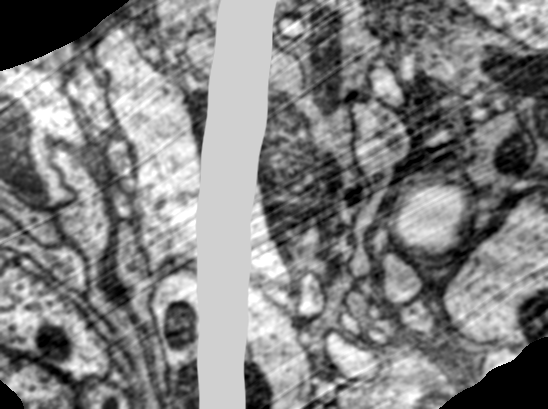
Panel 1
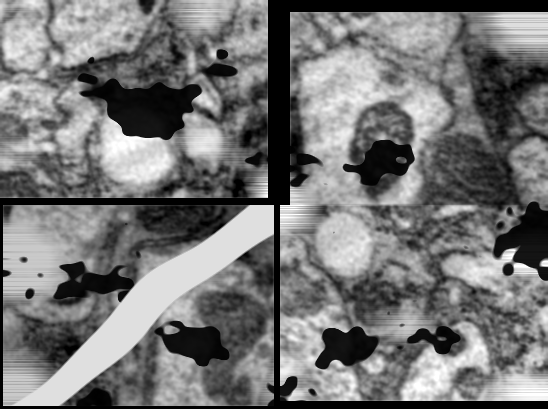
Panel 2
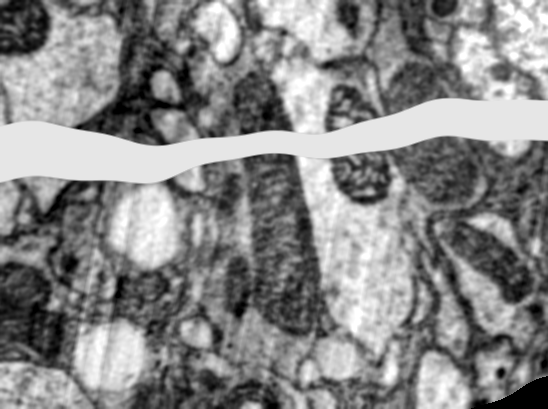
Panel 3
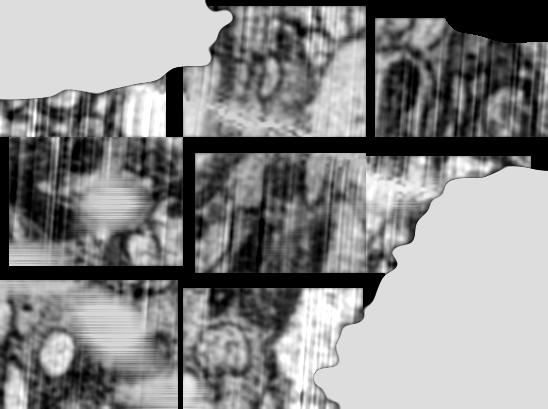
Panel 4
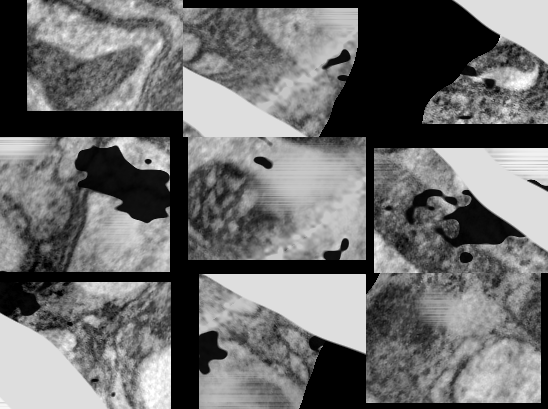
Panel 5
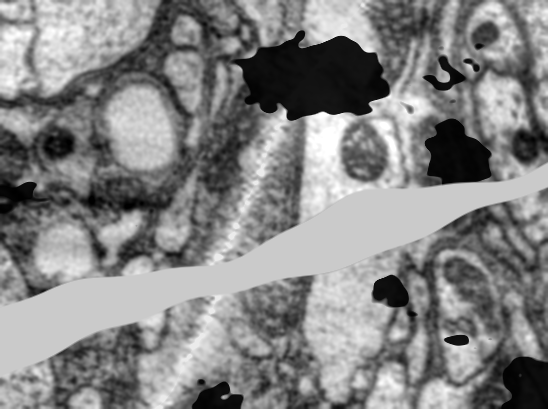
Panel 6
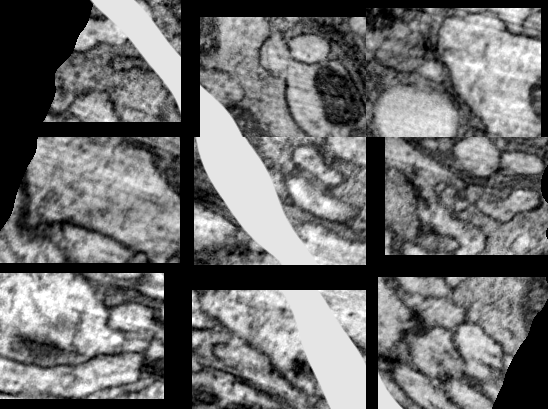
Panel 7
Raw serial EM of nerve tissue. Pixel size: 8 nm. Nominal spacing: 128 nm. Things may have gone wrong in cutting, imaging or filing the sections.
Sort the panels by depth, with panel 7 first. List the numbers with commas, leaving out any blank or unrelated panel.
7, 4, 1, 6, 3, 5, 2

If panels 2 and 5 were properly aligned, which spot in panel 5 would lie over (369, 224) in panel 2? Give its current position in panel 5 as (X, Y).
(121, 295)

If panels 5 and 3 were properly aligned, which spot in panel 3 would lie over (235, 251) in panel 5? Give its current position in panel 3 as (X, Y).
(373, 88)

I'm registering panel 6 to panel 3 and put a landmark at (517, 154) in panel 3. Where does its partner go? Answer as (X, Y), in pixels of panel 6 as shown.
(535, 220)

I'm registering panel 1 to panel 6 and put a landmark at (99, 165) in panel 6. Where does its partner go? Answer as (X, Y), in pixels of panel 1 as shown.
(465, 161)

